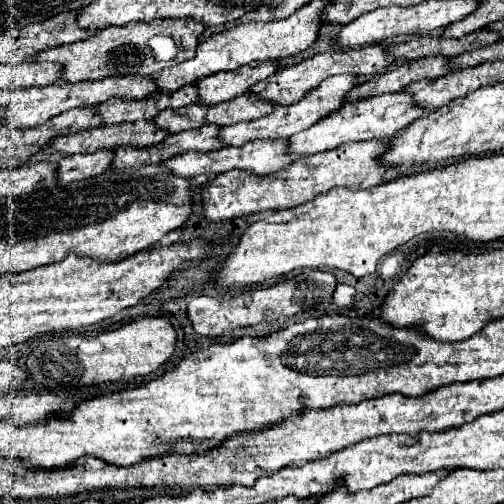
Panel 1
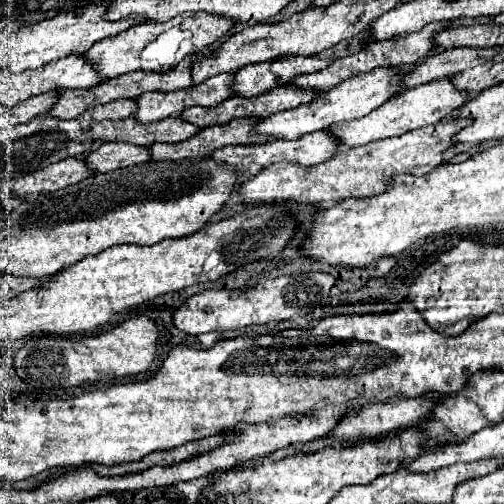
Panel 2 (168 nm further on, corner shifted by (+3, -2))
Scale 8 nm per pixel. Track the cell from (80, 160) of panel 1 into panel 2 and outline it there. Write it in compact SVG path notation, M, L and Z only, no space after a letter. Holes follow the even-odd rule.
M107 142L99 150L87 154L87 164L93 172L113 172L119 168L145 164L151 160L149 146L137 146L129 142Z

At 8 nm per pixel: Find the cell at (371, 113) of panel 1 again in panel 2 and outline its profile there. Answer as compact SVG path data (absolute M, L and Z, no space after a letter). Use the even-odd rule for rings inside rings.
M445 76L445 78L433 80L431 84L409 88L401 96L395 96L387 104L375 108L371 114L367 114L359 120L351 120L347 124L337 124L335 128L331 128L331 132L339 132L339 136L343 136L343 148L363 146L363 144L369 144L369 142L375 142L375 140L403 136L405 132L411 132L415 128L429 126L429 124L447 120L451 116L457 116L457 112L469 100L471 100L471 94L457 90L455 84L451 82L451 76Z

